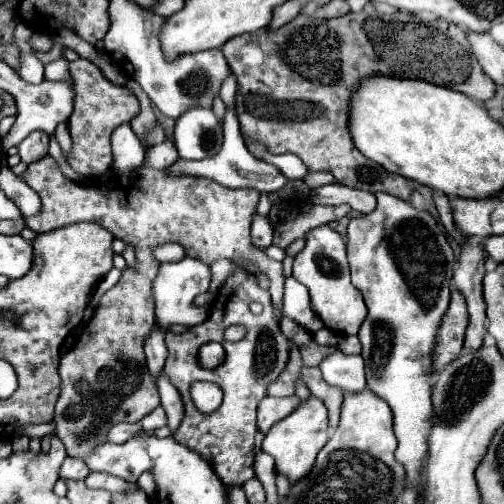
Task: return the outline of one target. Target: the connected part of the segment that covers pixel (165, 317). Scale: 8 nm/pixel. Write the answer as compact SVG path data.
M182 258L180 262L166 262L160 264L160 270L152 282L152 296L156 304L156 326L168 330L172 324L186 324L196 326L208 318L206 308L194 306L194 298L210 288L210 266L196 260L196 258Z

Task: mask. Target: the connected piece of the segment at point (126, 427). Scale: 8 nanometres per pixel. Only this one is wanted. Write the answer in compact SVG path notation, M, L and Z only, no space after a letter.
M120 422L120 424L114 424L106 436L106 442L116 442L116 444L122 444L124 440L128 440L128 436L132 436L132 432L142 432L142 426L140 422L138 424L126 424L126 422Z

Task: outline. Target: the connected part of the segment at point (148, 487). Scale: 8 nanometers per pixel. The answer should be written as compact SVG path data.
M146 471L137 480L138 486L146 492L146 494L154 494L156 492L156 482L154 482L153 474Z

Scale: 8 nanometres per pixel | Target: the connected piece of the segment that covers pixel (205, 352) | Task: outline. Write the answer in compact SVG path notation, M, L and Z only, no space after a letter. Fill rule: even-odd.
M208 342L200 348L200 354L198 354L198 360L204 368L216 368L218 364L222 364L224 360L224 348L222 344L218 342Z

